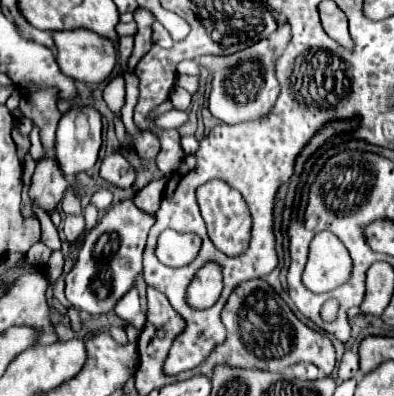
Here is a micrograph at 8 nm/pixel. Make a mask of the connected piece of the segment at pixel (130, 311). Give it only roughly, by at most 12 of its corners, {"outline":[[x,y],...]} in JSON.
{"outline":[[137,288],[115,306],[115,314],[137,330],[145,328]]}

